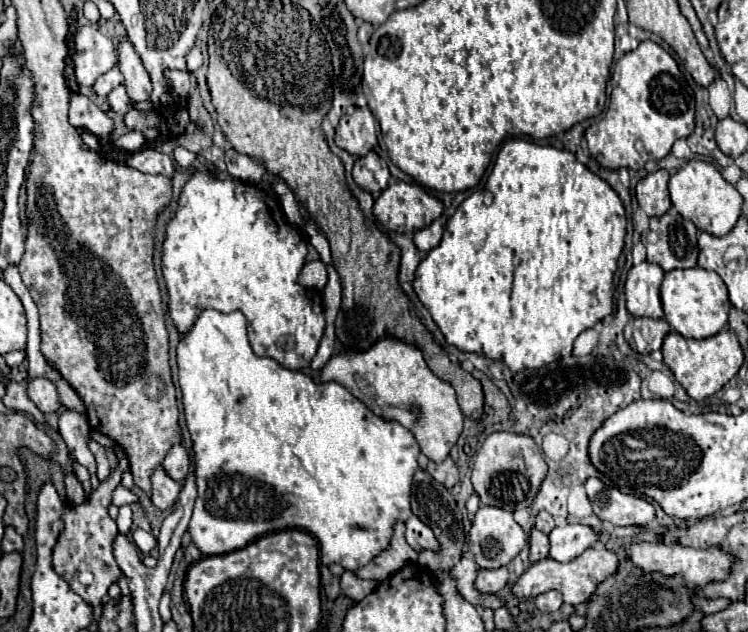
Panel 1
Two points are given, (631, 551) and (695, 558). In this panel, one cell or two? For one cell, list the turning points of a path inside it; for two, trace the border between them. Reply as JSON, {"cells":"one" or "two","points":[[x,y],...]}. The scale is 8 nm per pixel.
{"cells":"one","points":[[663,557]]}

